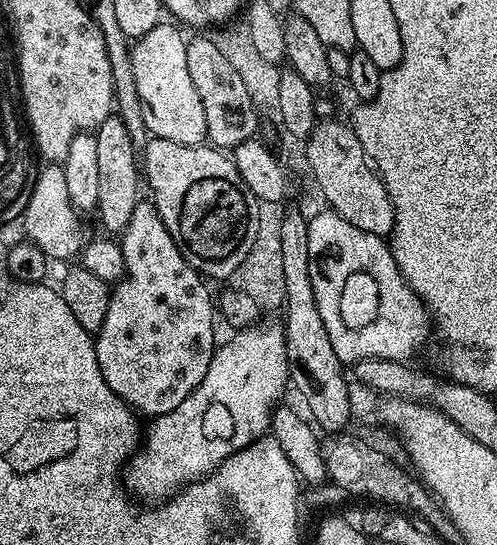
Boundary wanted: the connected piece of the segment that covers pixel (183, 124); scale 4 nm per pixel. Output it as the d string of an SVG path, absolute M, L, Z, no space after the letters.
M167 20L160 21L145 36L134 39L131 59L137 96L141 96L145 124L154 137L173 140L173 144L201 146L207 142L205 108L201 108L201 96L197 96L197 88L193 88L189 76L189 63L185 60L187 38L178 25L172 25Z

